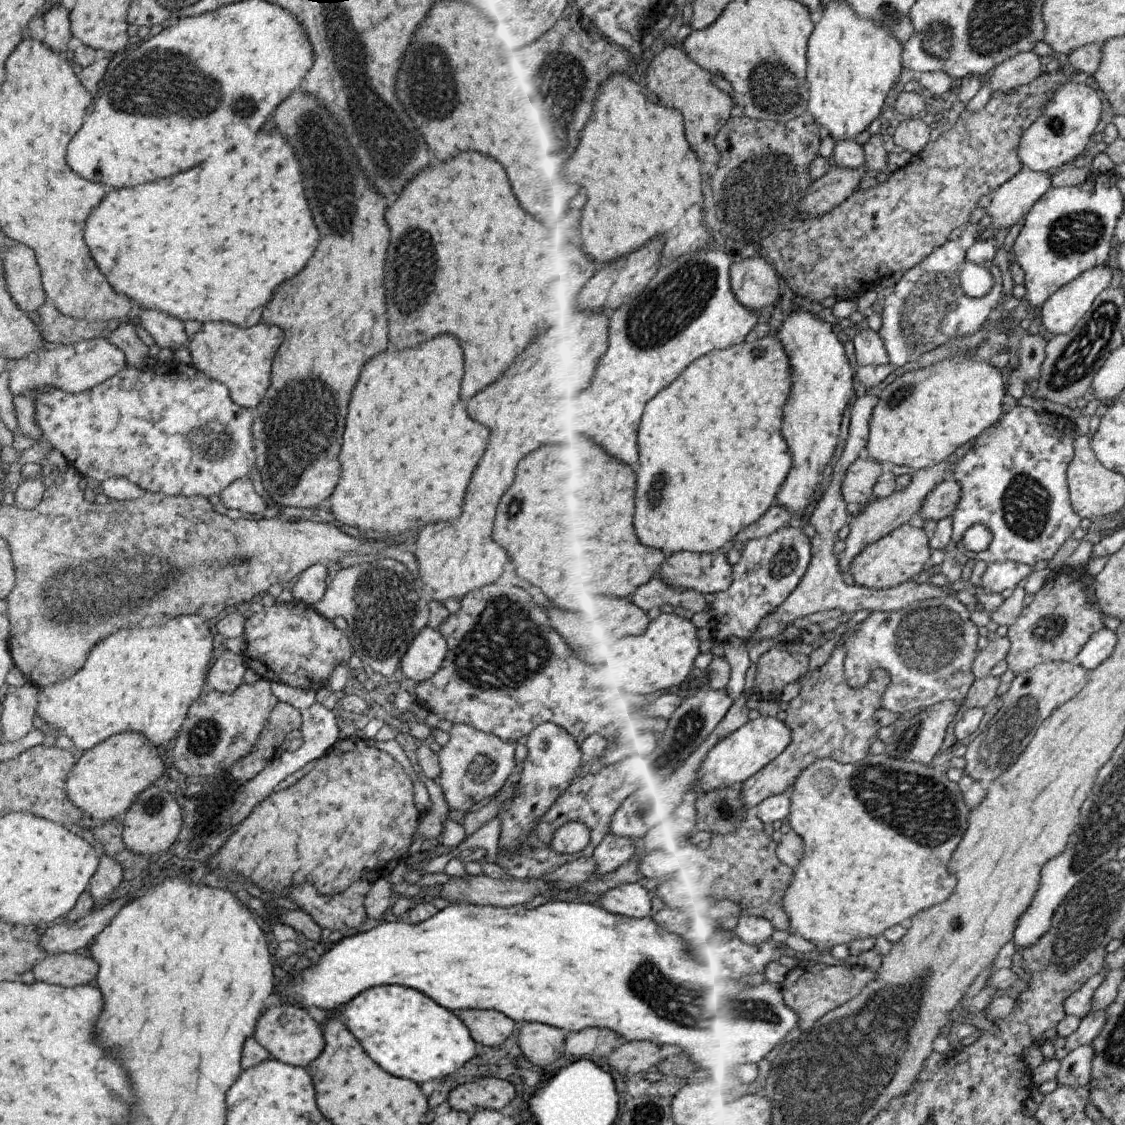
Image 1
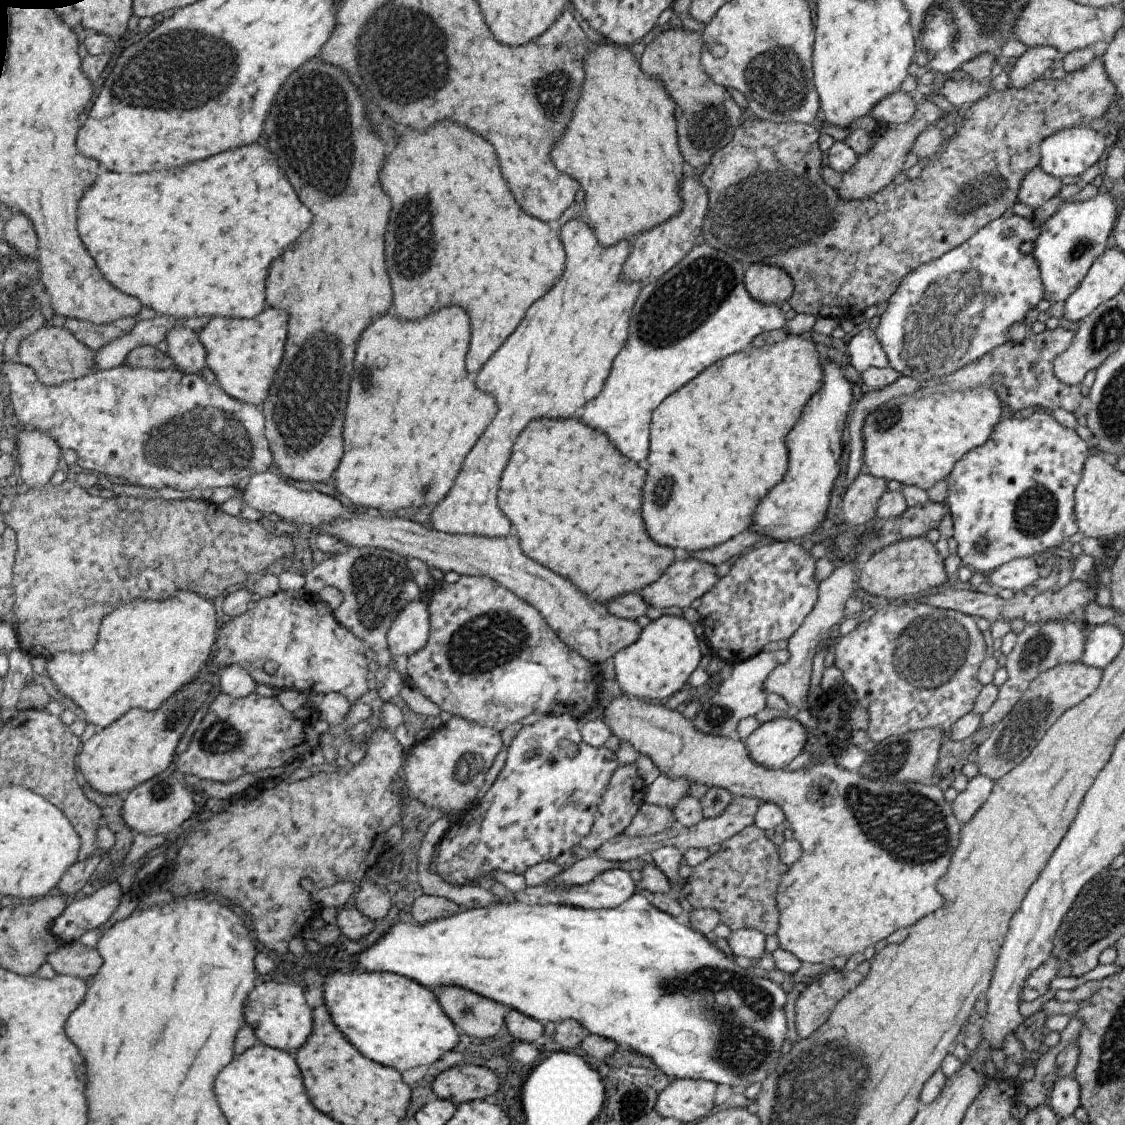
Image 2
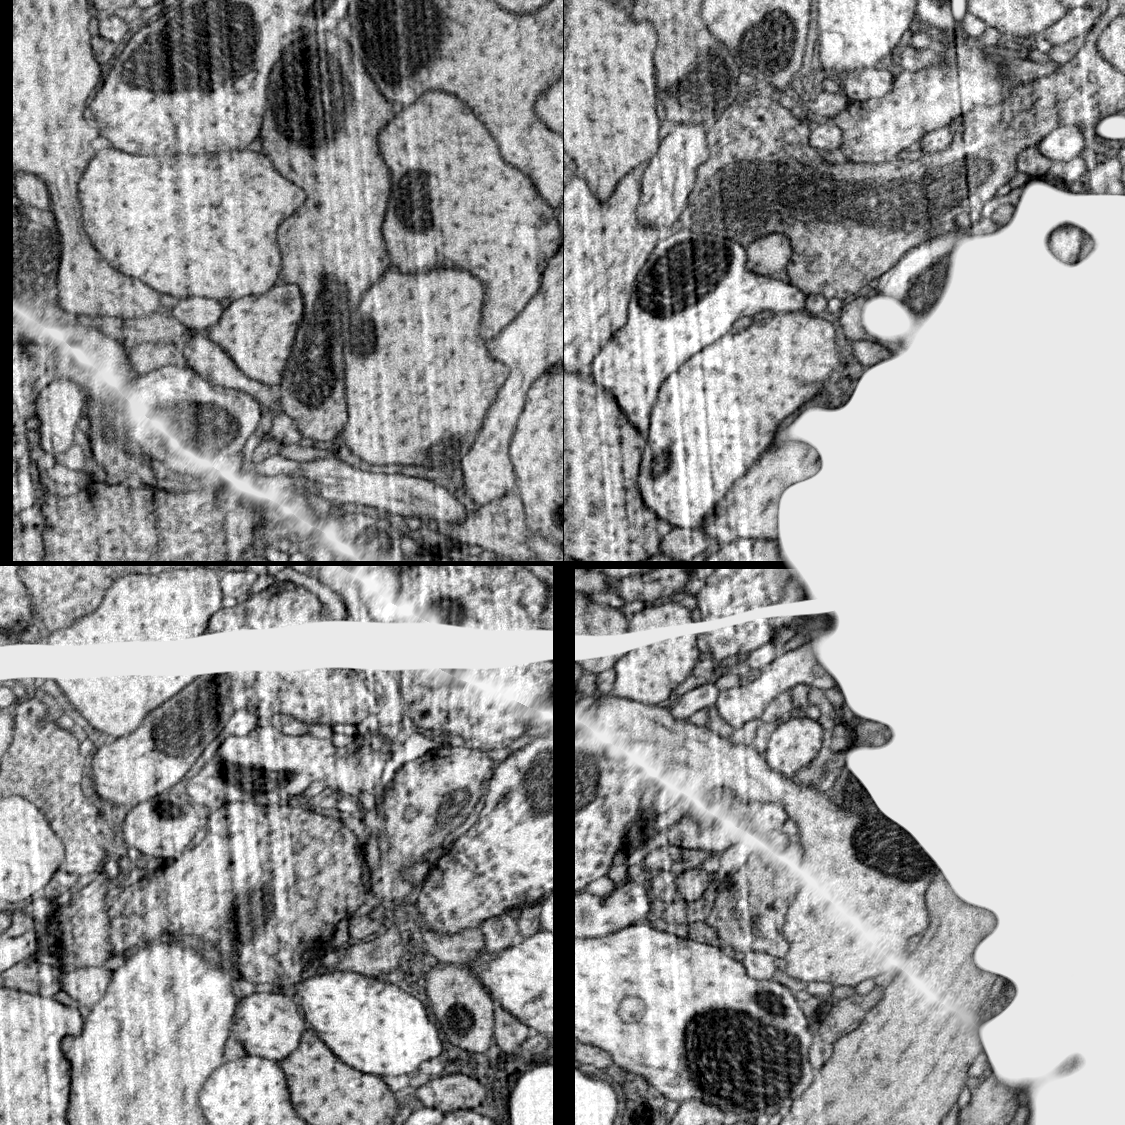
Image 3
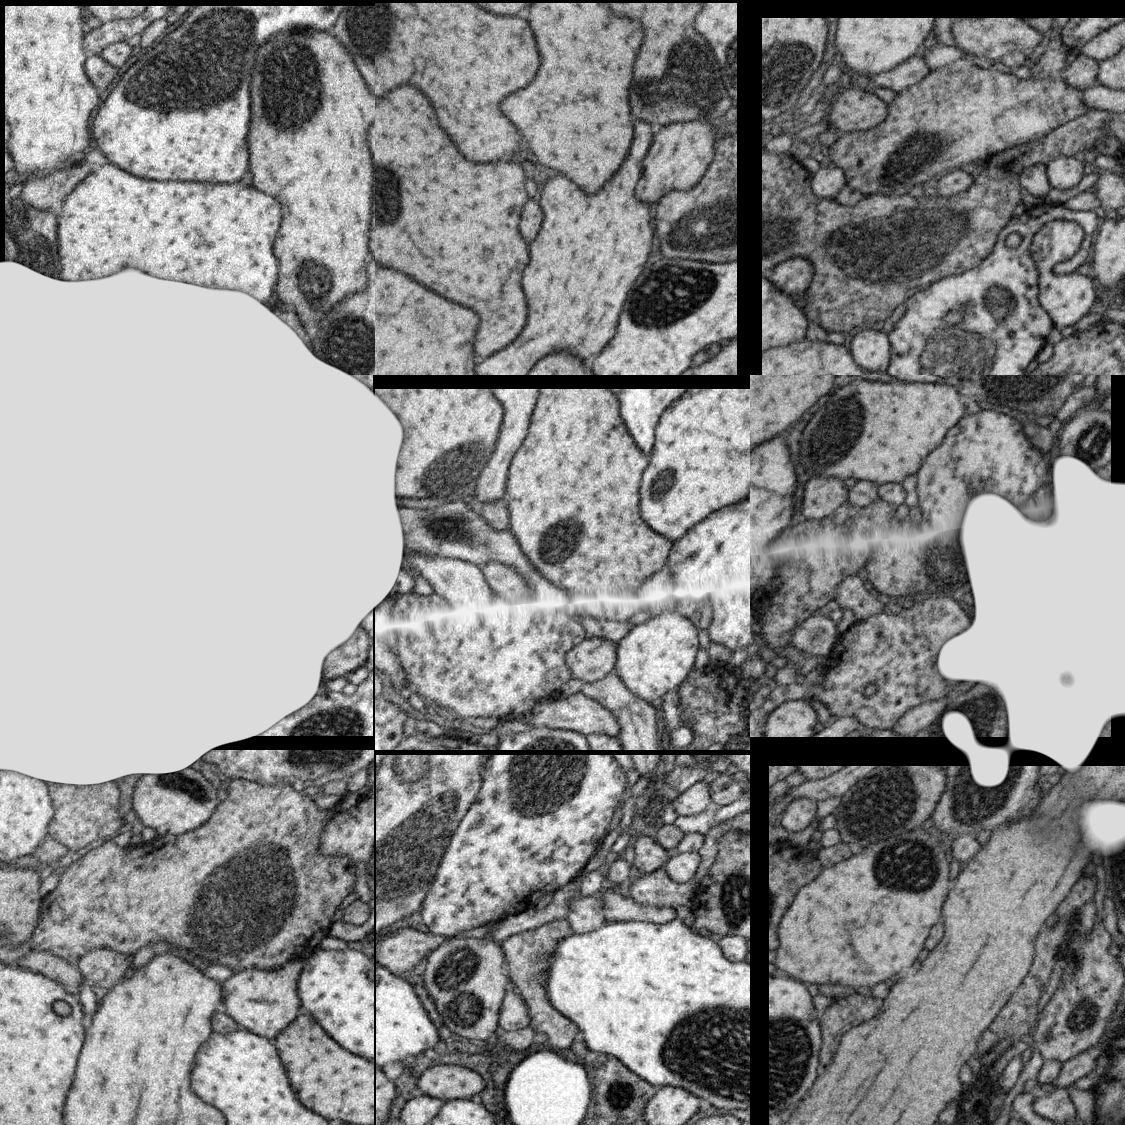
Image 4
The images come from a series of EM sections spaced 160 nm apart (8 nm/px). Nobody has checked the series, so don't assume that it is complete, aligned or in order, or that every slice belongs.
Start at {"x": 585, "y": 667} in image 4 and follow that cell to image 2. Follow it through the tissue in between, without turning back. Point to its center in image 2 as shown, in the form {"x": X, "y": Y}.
{"x": 586, "y": 626}

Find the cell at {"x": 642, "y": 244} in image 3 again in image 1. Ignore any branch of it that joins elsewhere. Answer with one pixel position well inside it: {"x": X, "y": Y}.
{"x": 540, "y": 403}

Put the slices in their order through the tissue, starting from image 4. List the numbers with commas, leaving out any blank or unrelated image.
4, 3, 2, 1

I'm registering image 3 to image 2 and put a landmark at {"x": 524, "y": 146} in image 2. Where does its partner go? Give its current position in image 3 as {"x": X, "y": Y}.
{"x": 527, "y": 132}

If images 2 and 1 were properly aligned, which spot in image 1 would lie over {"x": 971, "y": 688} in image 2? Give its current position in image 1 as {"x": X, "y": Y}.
{"x": 969, "y": 679}

